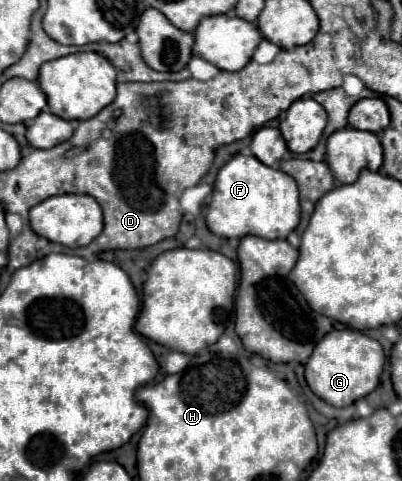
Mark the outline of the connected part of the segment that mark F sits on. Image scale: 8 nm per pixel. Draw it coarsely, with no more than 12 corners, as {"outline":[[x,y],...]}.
{"outline":[[236,154],[216,174],[210,232],[286,238],[296,182]]}

